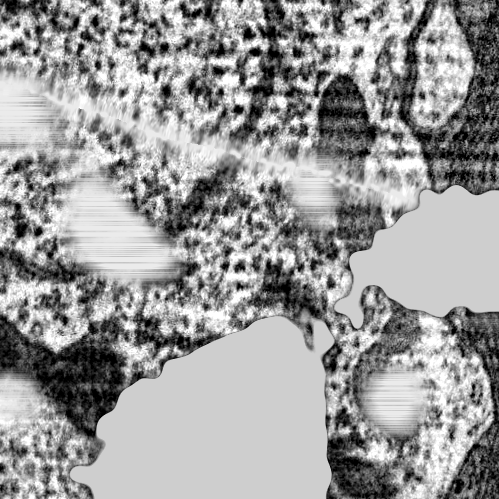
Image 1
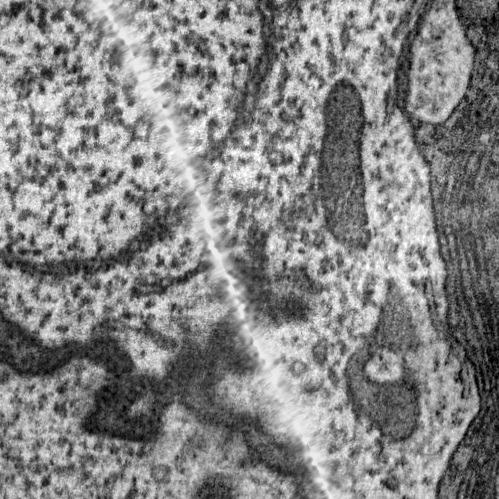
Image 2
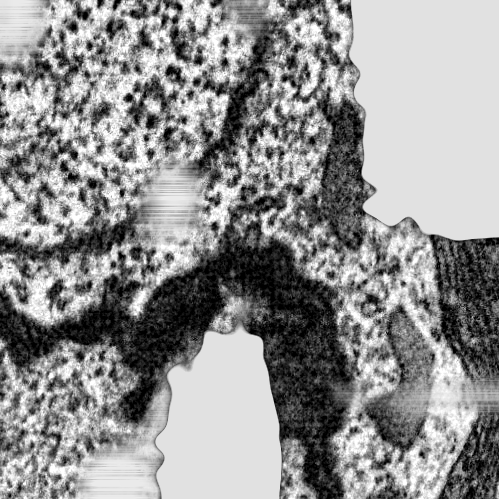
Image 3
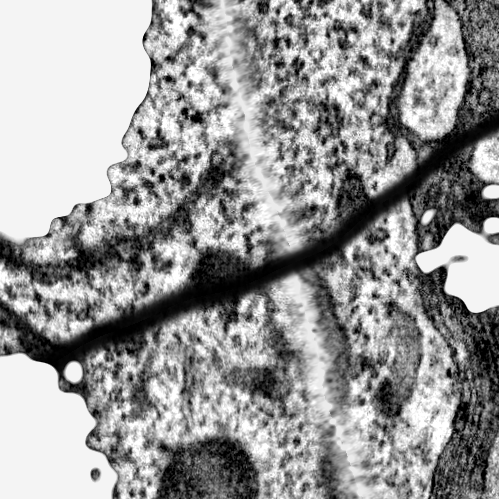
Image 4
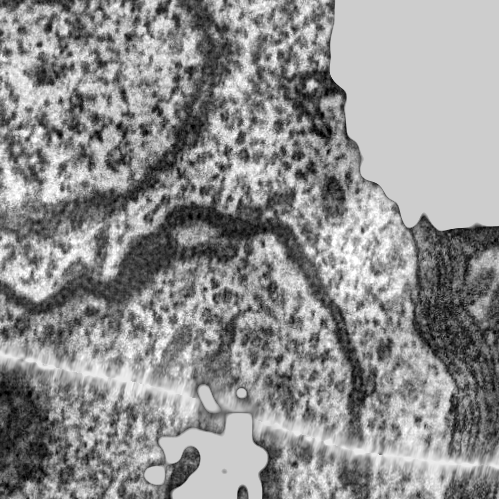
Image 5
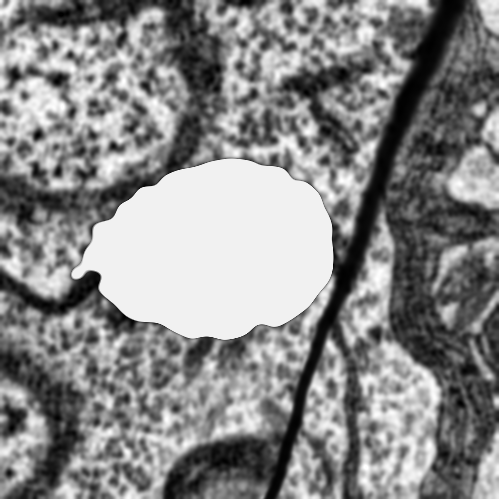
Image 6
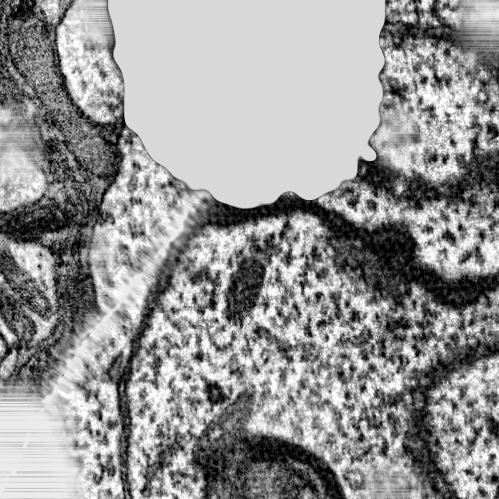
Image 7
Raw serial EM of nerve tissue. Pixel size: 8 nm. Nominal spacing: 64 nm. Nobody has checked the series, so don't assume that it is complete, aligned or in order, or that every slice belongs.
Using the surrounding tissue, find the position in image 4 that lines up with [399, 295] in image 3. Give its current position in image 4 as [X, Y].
[385, 267]

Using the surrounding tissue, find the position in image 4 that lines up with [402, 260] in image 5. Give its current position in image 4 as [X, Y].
[394, 233]

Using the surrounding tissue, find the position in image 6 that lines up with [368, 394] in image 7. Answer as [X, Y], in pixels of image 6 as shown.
[137, 390]

